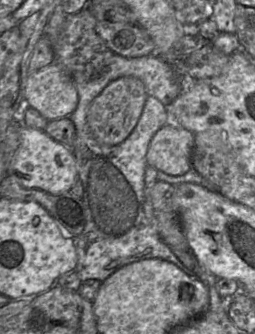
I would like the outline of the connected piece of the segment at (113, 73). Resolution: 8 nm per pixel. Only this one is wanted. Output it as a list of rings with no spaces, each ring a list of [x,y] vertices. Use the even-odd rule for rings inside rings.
[[[113,53],[103,72],[93,80],[75,83],[78,105],[68,116],[75,126],[72,152],[76,160],[78,179],[83,185],[85,227],[74,239],[77,252],[76,271],[81,281],[96,279],[105,281],[123,266],[145,259],[162,259],[176,265],[184,273],[194,276],[169,246],[160,238],[157,229],[144,212],[147,165],[146,154],[155,133],[166,124],[175,124],[168,107],[172,101],[195,81],[190,75],[176,71],[168,62],[156,55],[127,58]],[[135,77],[142,81],[148,98],[139,121],[131,134],[114,146],[99,143],[87,123],[87,110],[91,102],[113,80]]]

